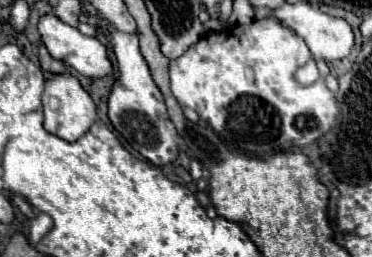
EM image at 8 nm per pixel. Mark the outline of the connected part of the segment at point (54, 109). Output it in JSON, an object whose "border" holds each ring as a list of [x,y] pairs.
{"border":[[[63,73],[63,75],[53,75],[47,83],[45,83],[45,91],[43,91],[43,127],[51,133],[57,135],[59,139],[65,139],[69,143],[77,141],[79,137],[83,137],[91,123],[95,123],[97,113],[95,113],[95,103],[89,97],[89,93],[81,87],[79,79],[73,77],[71,73]]]}

